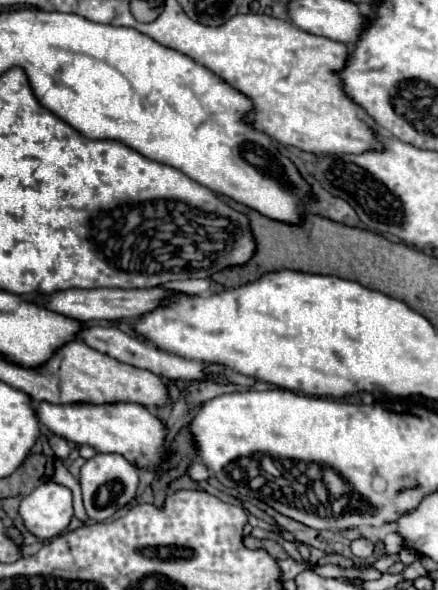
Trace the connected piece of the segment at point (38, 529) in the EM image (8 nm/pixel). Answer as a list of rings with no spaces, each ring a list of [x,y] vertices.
[[[54,481],[42,483],[20,501],[24,527],[42,541],[60,535],[74,517],[72,493]]]

